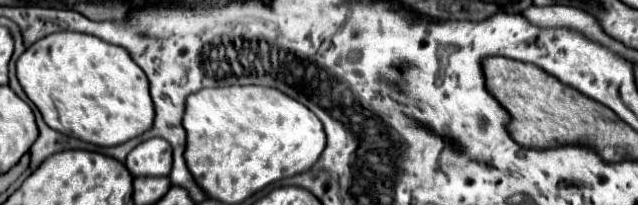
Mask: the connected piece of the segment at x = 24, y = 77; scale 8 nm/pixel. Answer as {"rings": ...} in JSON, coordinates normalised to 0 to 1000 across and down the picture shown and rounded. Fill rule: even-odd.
{"rings":[[[85,156],[78,176],[69,176],[66,195],[53,205],[47,234],[41,234],[41,254],[28,283],[28,302],[25,302],[25,371],[28,371],[28,400],[31,400],[34,439],[53,498],[53,517],[63,537],[69,595],[82,634],[88,634],[94,654],[103,654],[103,663],[125,673],[132,693],[141,693],[141,702],[150,702],[150,712],[185,712],[185,702],[201,693],[213,654],[226,654],[238,615],[238,595],[241,595],[241,527],[238,527],[241,507],[238,507],[238,478],[235,478],[235,439],[232,439],[232,380],[223,351],[223,332],[216,312],[210,312],[210,293],[204,283],[204,263],[194,234],[179,224],[179,215],[169,215],[169,205],[163,205],[163,195],[150,185],[150,176],[129,166],[129,156]]]}

